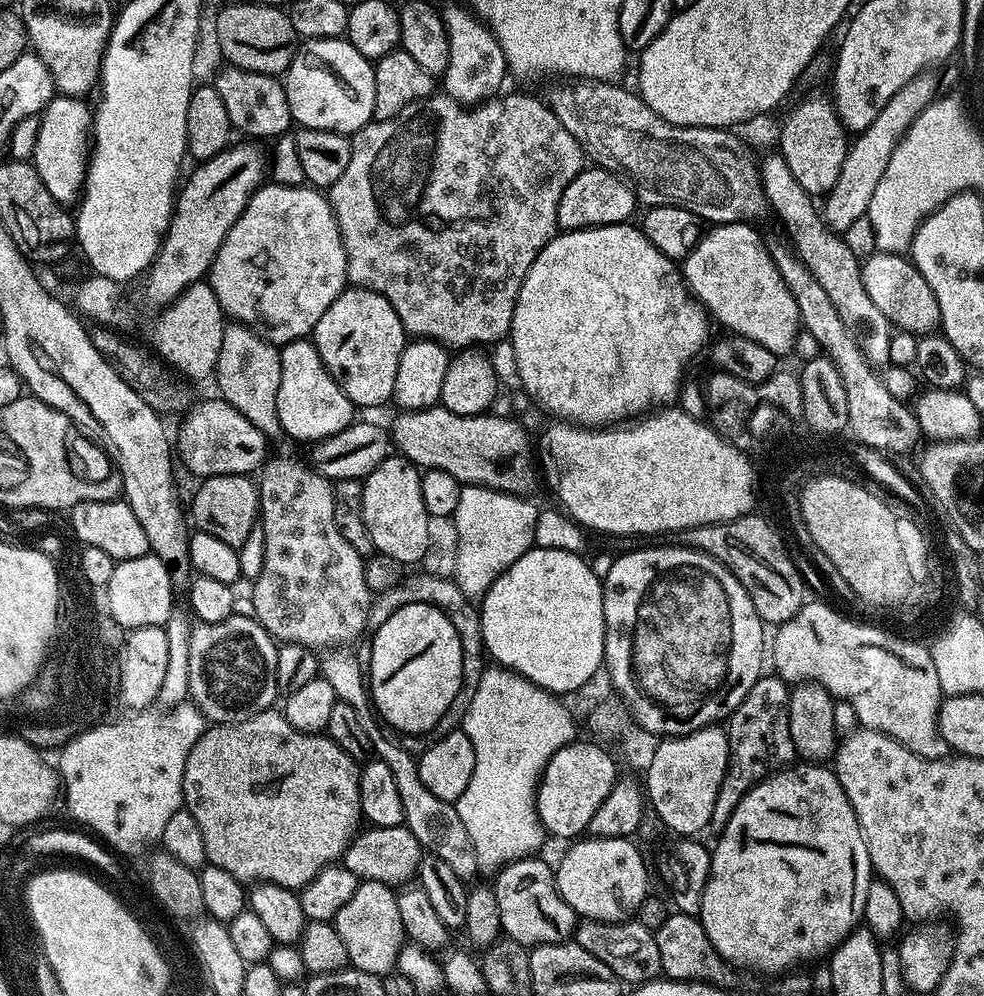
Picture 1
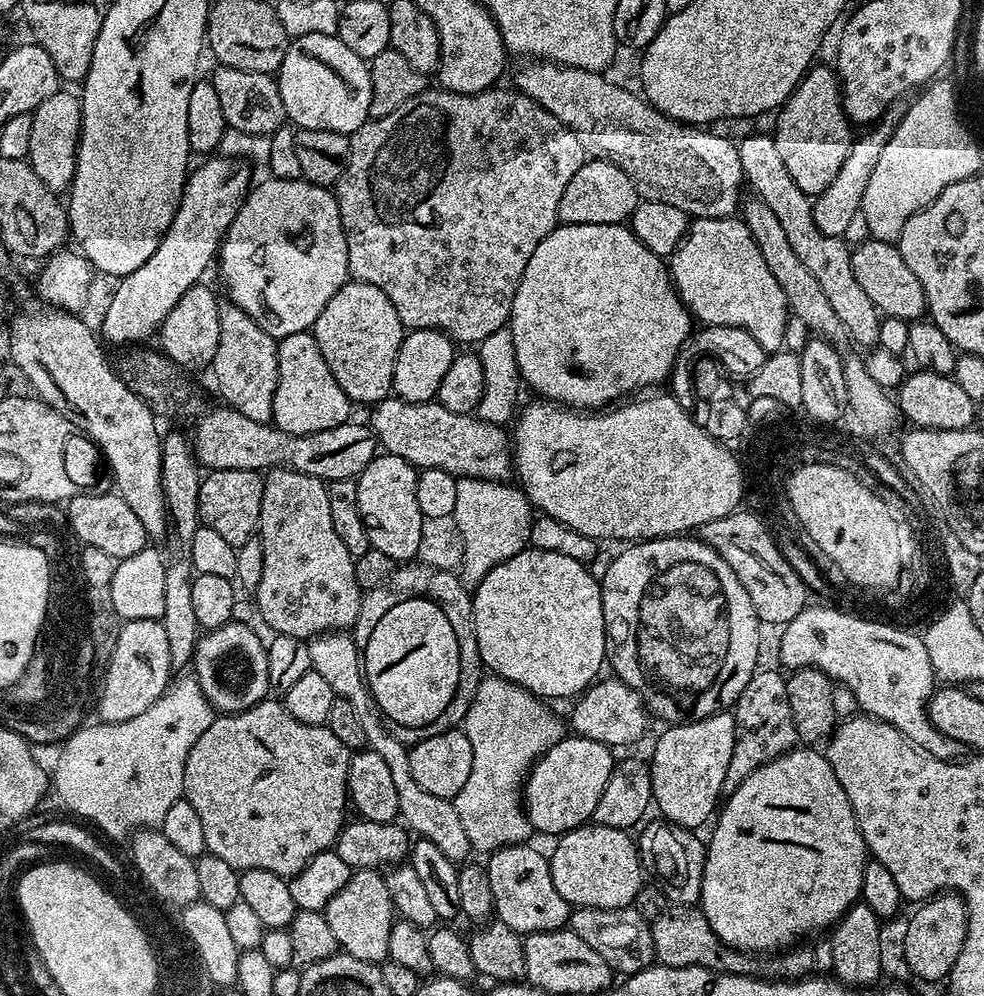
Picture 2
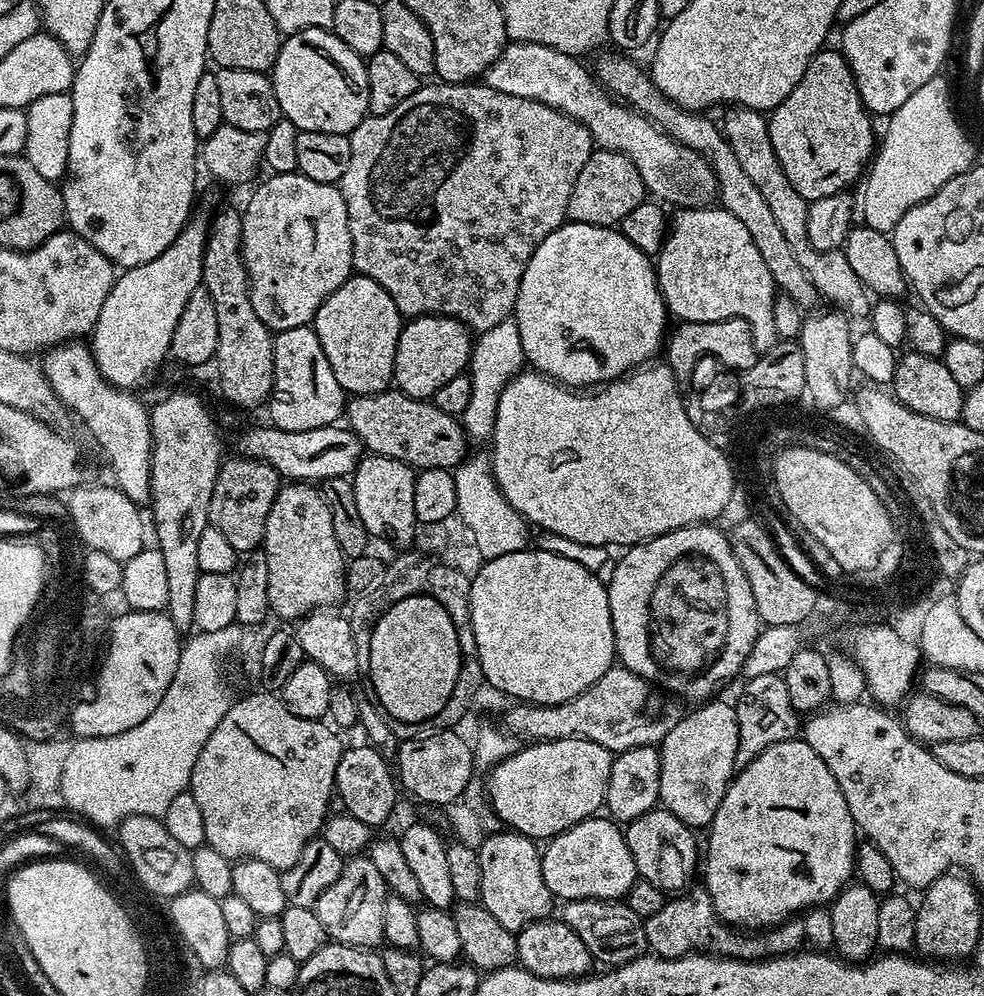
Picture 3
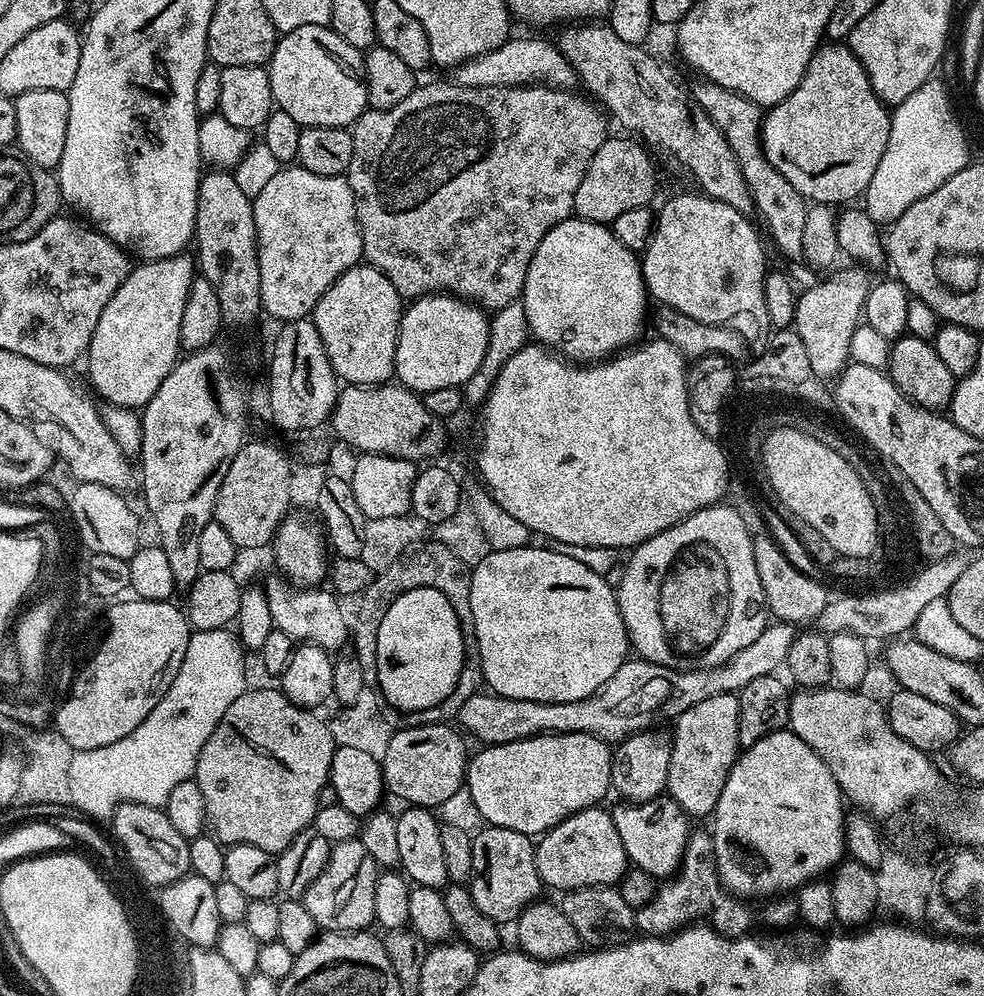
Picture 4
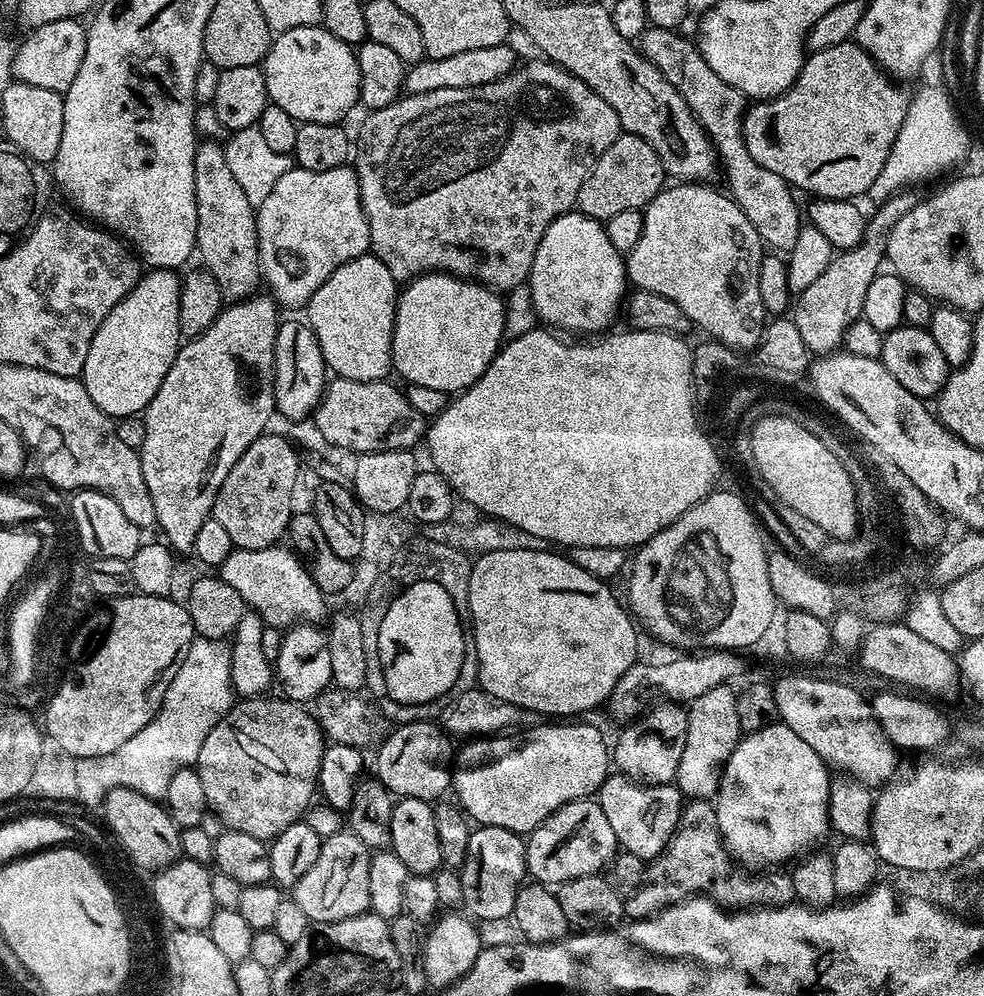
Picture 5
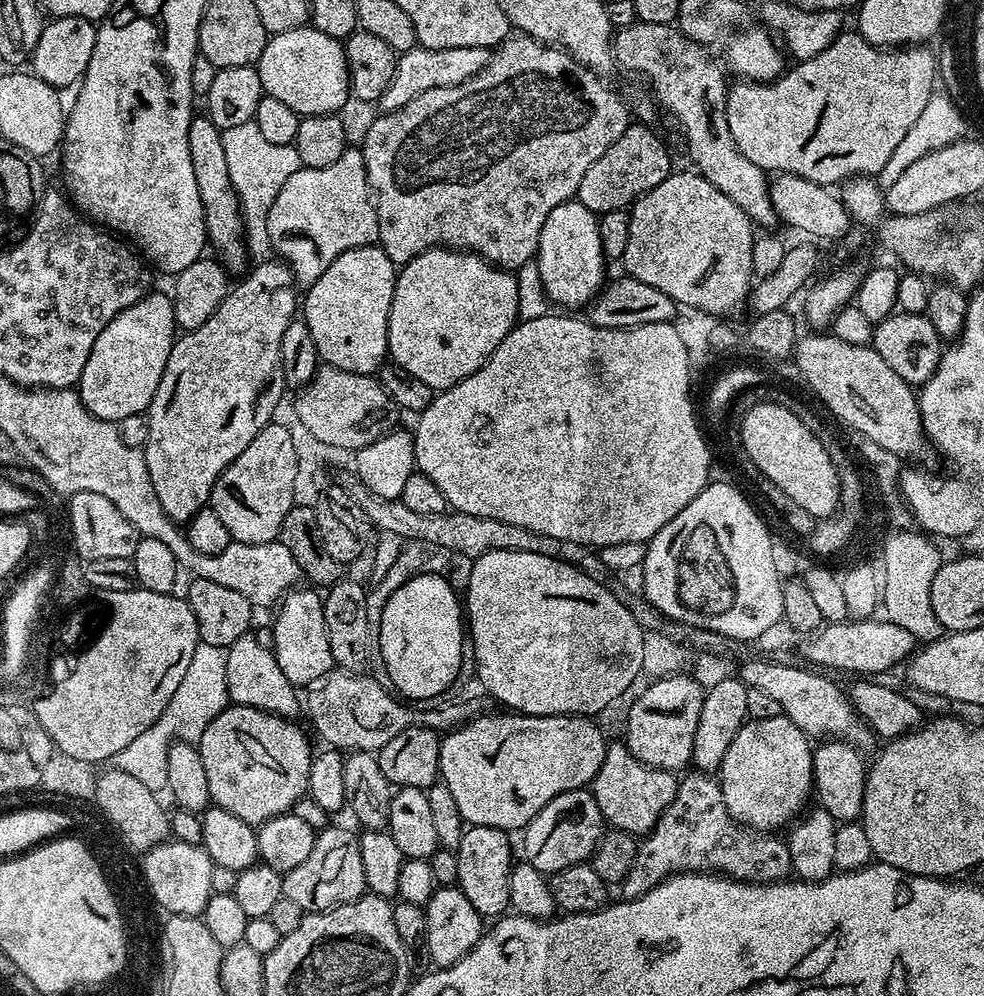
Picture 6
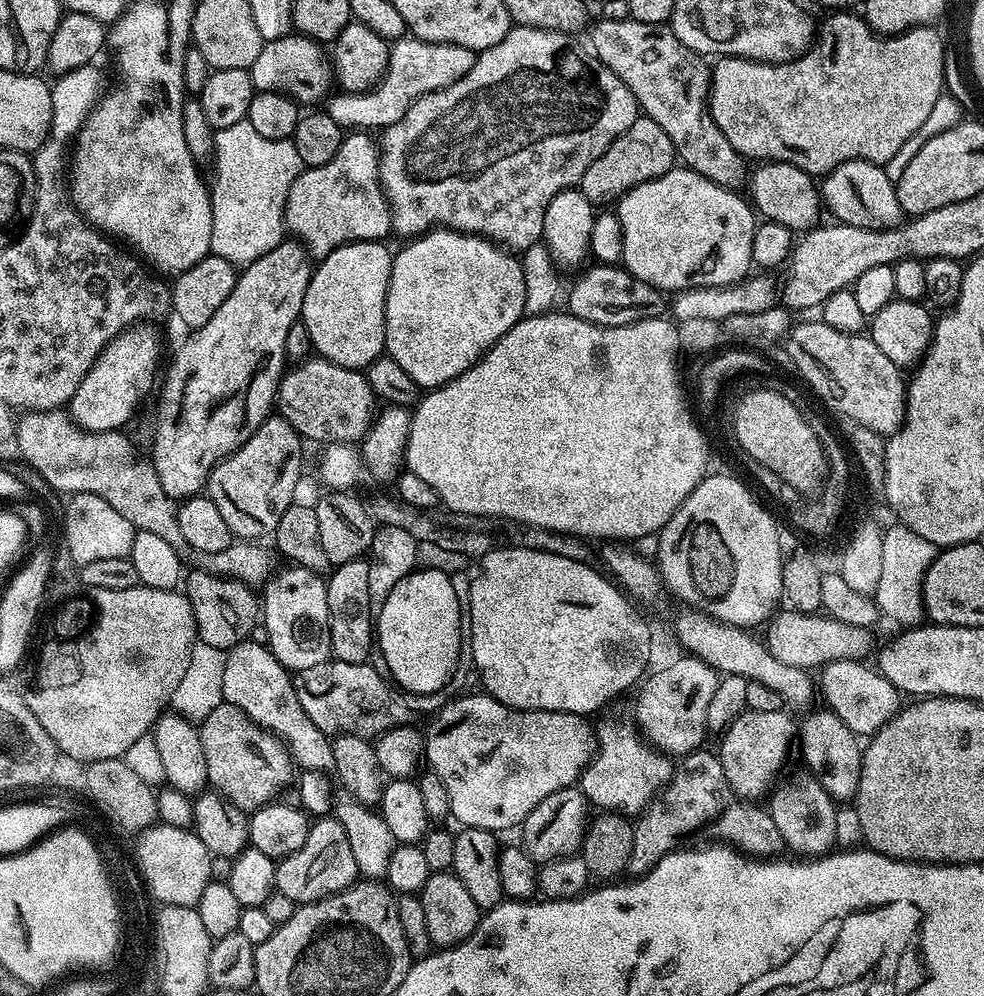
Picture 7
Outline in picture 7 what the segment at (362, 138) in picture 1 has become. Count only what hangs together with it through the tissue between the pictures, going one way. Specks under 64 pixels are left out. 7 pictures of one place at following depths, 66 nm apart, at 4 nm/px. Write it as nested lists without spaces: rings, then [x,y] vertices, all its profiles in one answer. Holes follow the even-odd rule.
[[[514,26],[494,46],[477,55],[474,66],[458,82],[446,86],[442,90],[428,92],[412,101],[412,105],[389,128],[383,129],[378,140],[378,157],[380,159],[380,186],[384,189],[384,196],[388,200],[388,209],[392,216],[392,232],[403,238],[415,238],[436,229],[451,230],[453,232],[467,232],[469,236],[481,236],[493,244],[513,253],[522,254],[530,246],[541,243],[544,234],[544,215],[546,206],[558,193],[567,188],[576,188],[582,174],[590,170],[590,162],[598,158],[636,120],[638,105],[634,94],[614,74],[614,70],[607,68],[591,51],[576,48],[571,35],[567,32],[551,32],[545,28],[521,28]]]

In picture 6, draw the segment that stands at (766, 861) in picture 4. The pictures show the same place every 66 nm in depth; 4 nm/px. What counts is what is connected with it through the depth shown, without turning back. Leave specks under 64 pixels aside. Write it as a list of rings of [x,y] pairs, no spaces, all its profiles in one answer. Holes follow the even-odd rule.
[[[786,715],[761,720],[749,719],[734,734],[734,742],[726,750],[726,758],[722,758],[718,769],[718,779],[722,798],[726,802],[726,810],[737,824],[753,828],[757,833],[768,834],[771,828],[780,828],[783,824],[791,825],[805,811],[808,796],[813,795],[812,782],[812,750],[813,745],[804,731]]]

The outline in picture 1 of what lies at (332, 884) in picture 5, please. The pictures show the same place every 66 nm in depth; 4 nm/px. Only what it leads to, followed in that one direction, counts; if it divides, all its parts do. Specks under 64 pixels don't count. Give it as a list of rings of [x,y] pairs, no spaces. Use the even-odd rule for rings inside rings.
[[[361,879],[354,890],[354,898],[338,910],[334,925],[338,937],[342,938],[347,963],[351,967],[381,978],[395,969],[400,951],[406,943],[396,897],[397,893],[389,885]]]

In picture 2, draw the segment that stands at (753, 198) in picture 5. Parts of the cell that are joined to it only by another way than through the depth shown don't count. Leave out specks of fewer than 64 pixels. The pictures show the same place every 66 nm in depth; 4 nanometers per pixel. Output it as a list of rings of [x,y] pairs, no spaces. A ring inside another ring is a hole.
[[[771,135],[748,136],[744,141],[739,141],[738,147],[747,183],[750,188],[752,184],[753,190],[756,191],[753,193],[762,202],[766,202],[766,206],[770,206],[770,210],[774,210],[778,223],[782,226],[782,231],[786,233],[786,238],[790,238],[790,246],[794,246],[794,254],[798,254],[798,258],[802,258],[802,266],[806,266],[806,270],[810,270],[810,274],[814,274],[818,286],[822,286],[830,306],[834,306],[834,314],[838,314],[838,318],[842,318],[842,322],[848,327],[849,333],[858,343],[868,344],[867,346],[879,345],[882,316],[881,313],[877,312],[874,302],[870,302],[866,290],[862,290],[858,278],[854,278],[852,248],[849,245],[844,245],[845,241],[841,237],[828,237],[815,225],[814,214],[812,213],[813,201],[805,192],[798,190],[798,182],[794,182],[794,178],[790,178],[790,170],[786,170],[786,165],[782,163],[782,154],[778,154],[775,139]]]

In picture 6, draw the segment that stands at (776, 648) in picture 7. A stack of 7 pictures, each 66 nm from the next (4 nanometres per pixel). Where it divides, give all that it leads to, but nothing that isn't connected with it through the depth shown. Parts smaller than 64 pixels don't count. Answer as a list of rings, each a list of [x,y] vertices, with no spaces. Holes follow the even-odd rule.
[[[856,618],[851,622],[828,622],[823,626],[809,631],[807,633],[808,641],[802,649],[802,656],[809,665],[821,664],[827,670],[837,668],[840,672],[860,672],[861,677],[871,678],[876,672],[893,671],[898,665],[903,665],[917,651],[918,641],[914,634],[910,634],[910,630],[902,630],[902,626],[898,626],[887,618]]]

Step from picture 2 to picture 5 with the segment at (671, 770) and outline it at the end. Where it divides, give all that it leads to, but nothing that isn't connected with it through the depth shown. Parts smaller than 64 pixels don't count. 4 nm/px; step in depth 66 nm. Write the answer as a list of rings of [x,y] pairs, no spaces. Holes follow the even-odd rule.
[[[723,684],[714,686],[714,690],[706,690],[706,694],[694,698],[687,705],[686,746],[682,750],[682,762],[678,762],[675,783],[689,799],[709,799],[720,787],[726,762],[742,735],[737,695],[735,687]]]

